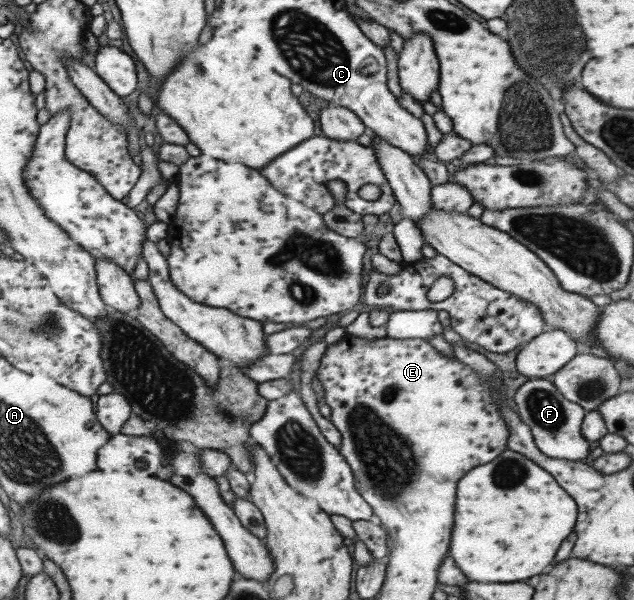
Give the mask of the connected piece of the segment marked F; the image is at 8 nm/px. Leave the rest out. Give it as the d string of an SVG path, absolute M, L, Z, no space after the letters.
M529 378L516 389L511 400L517 406L518 417L530 430L534 445L541 454L548 458L585 463L590 454L590 442L581 435L585 410L576 402L563 398L551 383L551 378Z

